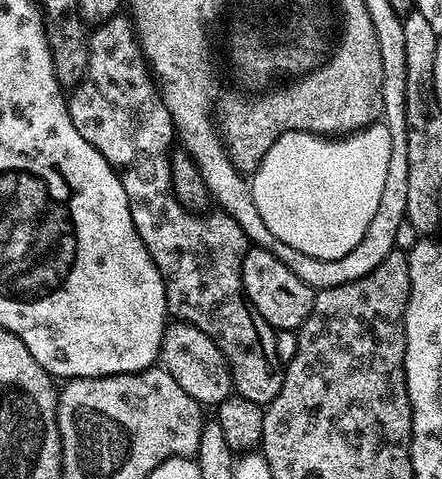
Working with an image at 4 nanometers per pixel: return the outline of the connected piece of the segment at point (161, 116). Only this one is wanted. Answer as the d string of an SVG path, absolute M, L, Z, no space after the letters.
M123 16L110 17L104 22L99 23L99 25L91 31L88 40L88 70L85 72L84 78L76 83L74 89L67 95L70 120L74 120L74 128L78 128L78 133L80 133L87 142L94 144L94 148L98 148L98 152L102 152L102 156L112 165L112 169L120 175L122 188L126 188L126 200L130 204L130 216L134 220L134 228L138 232L138 236L142 236L142 244L146 244L146 252L150 252L150 256L154 260L154 264L158 268L158 272L164 281L169 315L171 315L173 319L188 322L191 326L198 328L202 332L206 332L206 336L210 336L215 340L220 351L224 353L224 359L228 361L228 367L232 370L234 390L239 397L261 404L270 403L274 400L274 396L278 396L278 388L282 388L284 366L278 360L278 352L276 351L276 331L272 329L271 324L269 324L263 316L256 310L253 310L248 302L248 298L244 295L244 285L242 284L242 260L246 256L246 252L250 249L248 237L246 236L246 232L242 232L238 220L234 220L228 213L225 213L224 210L216 208L213 214L210 214L211 212L193 212L180 204L172 193L171 164L169 162L170 147L168 148L168 145L172 142L172 138L174 140L172 117L166 108L164 98L160 94L160 87L150 69L149 61L145 57L144 47L140 45L137 27L134 25L131 17L128 17L129 19L122 17Z

